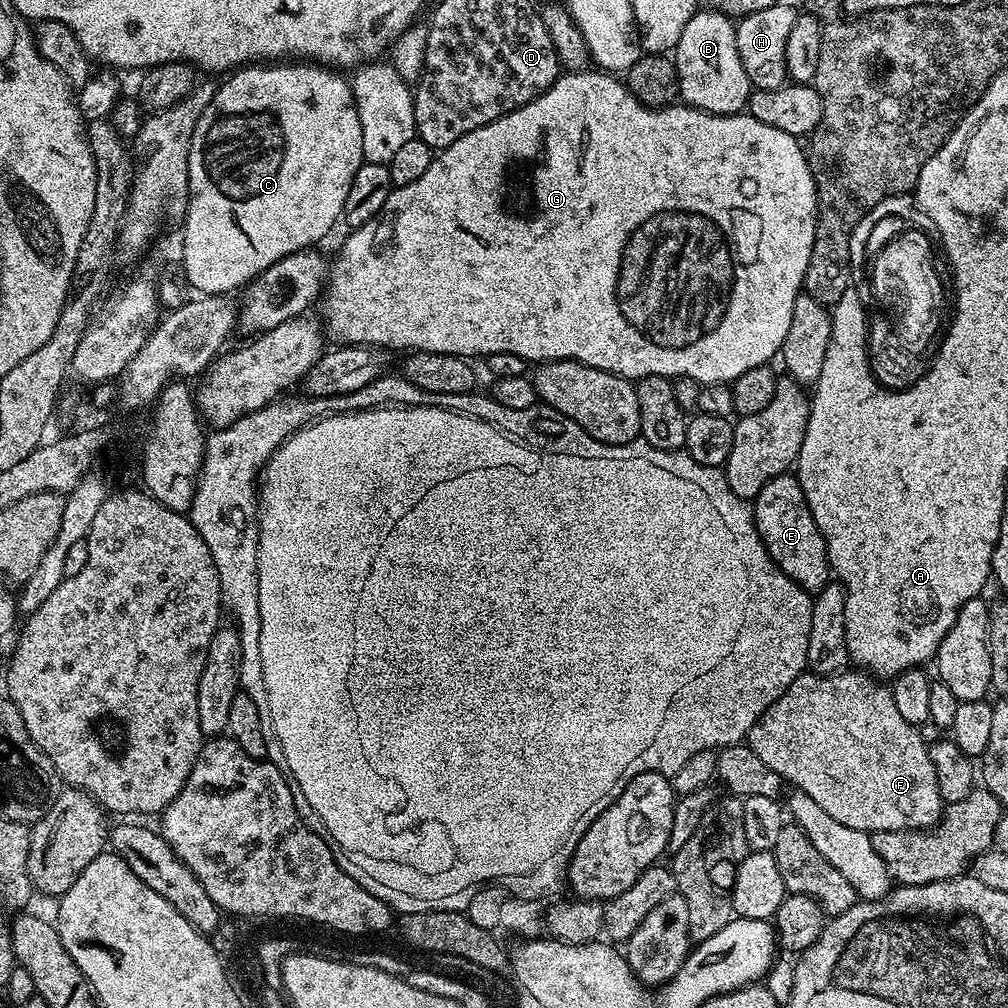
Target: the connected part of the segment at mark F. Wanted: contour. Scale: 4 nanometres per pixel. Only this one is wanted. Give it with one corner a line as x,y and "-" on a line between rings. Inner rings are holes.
805,670
794,678
790,686
786,687
785,693
762,713
760,720
747,735
746,743
754,750
754,754
758,754
758,758
762,758
762,762
766,762
766,766
770,766
770,770
778,773
781,781
788,783
789,780
793,789
814,798
814,802
818,802
818,806
822,806
822,810
826,810
826,814
830,814
834,822
842,822
842,826
850,826
854,830
862,830
869,834
886,830
933,827
940,822
942,801
938,794
938,778
934,778
934,766
930,762
928,753
929,741
924,740
923,734
920,733
923,731
917,725
906,722
906,718
902,718
901,712
894,707
891,687
884,685
883,688
880,684
883,683
877,677
863,670
833,672
831,676
818,676
811,670

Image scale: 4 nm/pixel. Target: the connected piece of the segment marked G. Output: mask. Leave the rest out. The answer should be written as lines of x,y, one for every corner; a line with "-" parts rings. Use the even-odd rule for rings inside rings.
568,70
548,87
538,98
534,98
526,106
482,126
478,130
470,130
458,142
449,148
437,151
430,162
430,170
422,174
422,178
414,178
414,182
393,187
390,198
380,210
364,225
351,229
340,248
340,253
330,264
330,271
326,287
322,293
324,304
324,320
322,328
329,341
340,346
349,344
368,344
372,348
386,348
397,350
404,348
408,352
433,352
434,354
454,354
465,358
481,356
487,358
494,354
518,354
518,358
529,362
547,362
549,360
573,360
582,362
586,366
594,366
598,370
606,370
615,376
623,376
625,380
633,382
647,376
689,376
701,384
726,384
731,385
746,370
763,368
769,363
772,355
776,356
781,351
787,331
793,317
794,300
798,298
804,287
806,266
810,262
810,250
816,233
816,187
812,171
808,165
808,158
803,147
798,145
797,137
786,134
782,130
774,130
774,126
766,126
747,114
734,116
712,116
697,108
690,108
683,102
669,104
667,108
647,108
628,89
627,83
615,75
601,70

